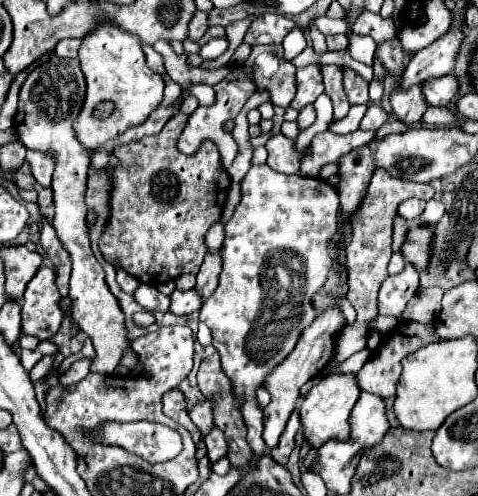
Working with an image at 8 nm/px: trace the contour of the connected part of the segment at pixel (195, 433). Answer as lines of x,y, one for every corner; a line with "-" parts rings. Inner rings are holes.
173,388
171,392
165,392
165,396
163,396
163,412
165,412
169,418
177,420
181,426
185,426
185,428
191,432
191,436
193,436
195,442
201,440
199,428
195,428
195,424
191,422
189,414
187,414
185,398
183,398
183,394
181,394
177,388

